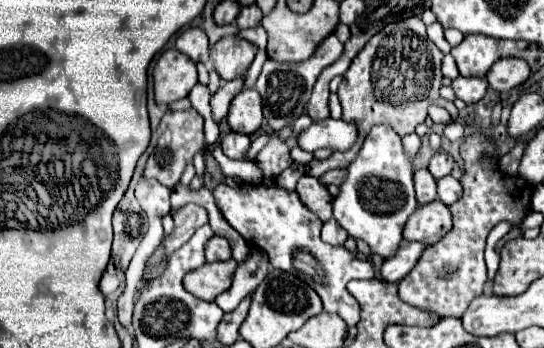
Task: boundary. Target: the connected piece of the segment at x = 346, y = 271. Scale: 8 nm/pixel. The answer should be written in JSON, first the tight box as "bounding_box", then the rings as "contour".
{"bounding_box":[214,184,374,326],"contour":[[[218,184],[214,190],[216,206],[220,208],[226,222],[252,246],[262,248],[272,268],[282,272],[298,274],[308,286],[312,286],[322,298],[324,310],[338,314],[348,326],[356,326],[360,320],[360,306],[356,298],[348,292],[346,284],[354,278],[372,278],[374,268],[368,260],[358,260],[344,246],[330,246],[322,242],[320,228],[322,222],[312,214],[298,198],[296,192],[286,192],[278,186],[256,186],[256,188],[230,188],[228,184]]]}

